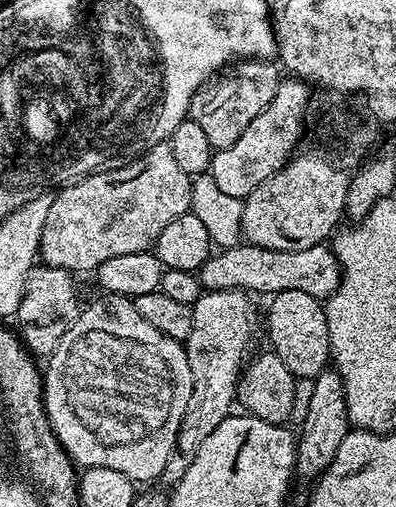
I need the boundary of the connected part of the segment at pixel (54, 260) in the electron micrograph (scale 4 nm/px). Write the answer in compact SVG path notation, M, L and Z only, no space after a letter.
M166 143L152 145L141 157L121 169L96 173L76 181L66 189L58 189L51 203L51 211L47 211L47 223L43 223L40 260L48 268L68 269L70 273L80 275L84 269L97 270L100 265L107 263L107 259L115 259L117 255L152 250L163 227L167 227L171 219L190 212L192 187L190 174L185 173L179 163L175 163L175 155L171 155L171 147Z

